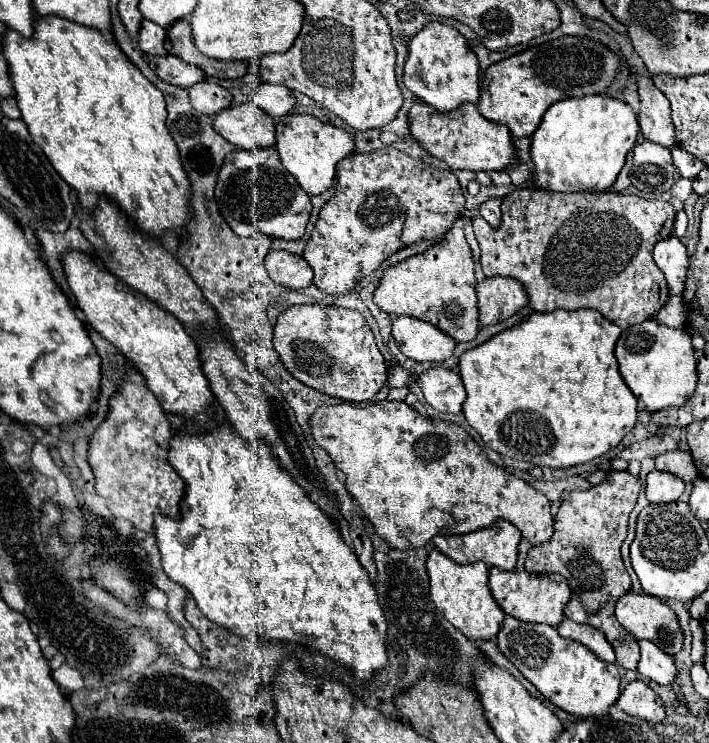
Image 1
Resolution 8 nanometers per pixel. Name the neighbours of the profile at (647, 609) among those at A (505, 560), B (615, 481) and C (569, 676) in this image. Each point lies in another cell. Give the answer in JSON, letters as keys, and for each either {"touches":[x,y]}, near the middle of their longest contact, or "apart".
{"A":"apart","B":{"touches":[619,621]},"C":"apart"}

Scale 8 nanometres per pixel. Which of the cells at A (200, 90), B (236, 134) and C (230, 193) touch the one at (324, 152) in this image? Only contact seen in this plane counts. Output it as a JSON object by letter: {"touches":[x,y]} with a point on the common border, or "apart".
{"A":"apart","B":{"touches":[275,132]},"C":{"touches":[290,173]}}

